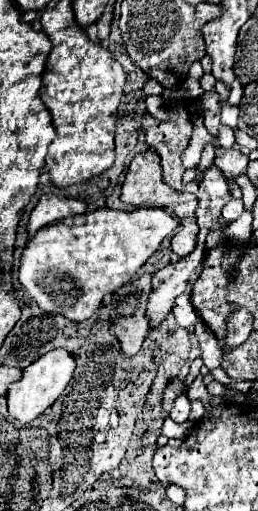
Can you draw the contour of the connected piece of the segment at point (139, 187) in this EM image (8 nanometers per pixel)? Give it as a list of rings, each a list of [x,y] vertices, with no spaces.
[[[147,150],[145,154],[139,154],[131,160],[129,168],[127,168],[127,176],[123,182],[123,192],[121,192],[121,200],[125,204],[133,204],[133,206],[157,206],[163,208],[165,212],[173,214],[175,218],[179,218],[179,232],[171,238],[171,250],[179,256],[189,254],[195,248],[195,238],[197,238],[197,218],[195,218],[195,210],[197,210],[197,198],[191,194],[183,194],[173,190],[171,186],[167,186],[161,180],[161,166],[159,166],[159,156],[153,150]]]

